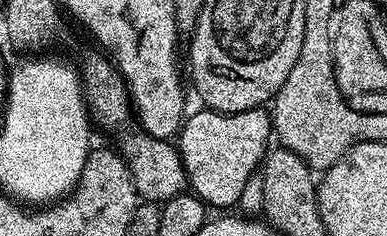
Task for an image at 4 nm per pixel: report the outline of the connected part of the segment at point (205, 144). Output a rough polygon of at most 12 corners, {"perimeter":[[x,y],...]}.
{"perimeter":[[263,107],[199,110],[178,151],[191,191],[239,205],[274,136]]}

